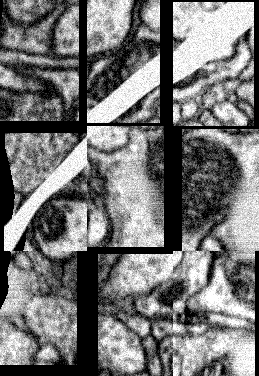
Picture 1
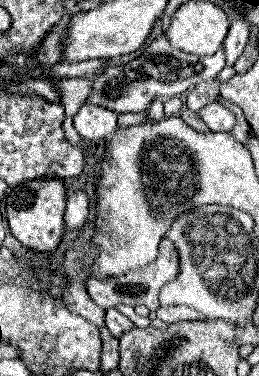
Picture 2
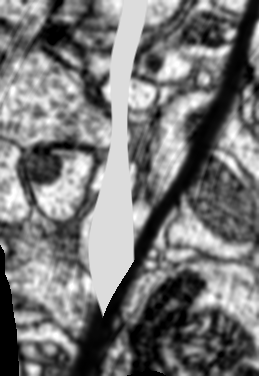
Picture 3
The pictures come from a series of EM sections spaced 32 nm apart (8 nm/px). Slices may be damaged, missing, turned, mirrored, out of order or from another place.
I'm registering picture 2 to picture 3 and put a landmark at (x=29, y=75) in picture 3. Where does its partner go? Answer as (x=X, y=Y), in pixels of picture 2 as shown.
(x=25, y=119)

